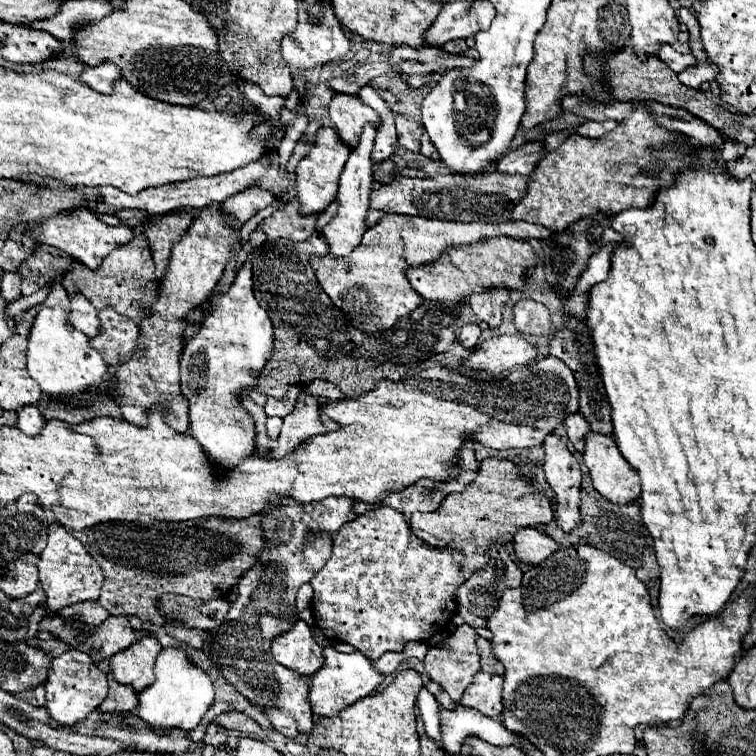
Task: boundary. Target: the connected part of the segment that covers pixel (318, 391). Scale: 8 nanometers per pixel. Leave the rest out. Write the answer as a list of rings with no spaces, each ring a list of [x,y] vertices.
[[[312,381],[308,385],[302,387],[304,393],[310,393],[310,395],[316,395],[316,397],[322,397],[320,405],[326,405],[326,403],[332,403],[336,399],[344,399],[344,393],[338,391],[332,383],[328,381]]]

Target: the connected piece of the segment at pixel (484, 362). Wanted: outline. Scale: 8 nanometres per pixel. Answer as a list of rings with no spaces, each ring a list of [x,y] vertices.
[[[500,335],[486,339],[482,347],[472,349],[472,353],[460,361],[460,373],[486,371],[490,375],[500,375],[520,363],[528,363],[536,355],[536,349],[518,335]]]

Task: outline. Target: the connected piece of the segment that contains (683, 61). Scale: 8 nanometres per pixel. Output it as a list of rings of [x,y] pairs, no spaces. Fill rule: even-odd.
[[[660,45],[660,49],[658,49],[658,57],[660,57],[660,59],[662,59],[674,73],[680,73],[680,71],[684,71],[686,67],[690,67],[690,65],[696,63],[696,57],[694,57],[692,53],[682,55],[682,53],[674,51],[670,45]]]

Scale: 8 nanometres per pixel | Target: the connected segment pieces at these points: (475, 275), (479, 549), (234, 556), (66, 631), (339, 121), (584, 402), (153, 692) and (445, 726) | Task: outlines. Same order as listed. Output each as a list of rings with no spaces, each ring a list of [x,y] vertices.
[[[496,237],[484,239],[484,243],[472,243],[472,247],[456,247],[456,251],[448,251],[440,263],[428,263],[428,267],[408,267],[408,281],[420,295],[424,295],[424,299],[442,301],[448,309],[456,309],[474,291],[492,287],[522,291],[522,275],[532,265],[536,265],[536,255],[528,241]]]
[[[486,459],[482,461],[482,467],[478,469],[476,481],[472,481],[462,493],[452,493],[440,503],[440,507],[432,513],[414,513],[410,517],[410,531],[424,543],[432,547],[454,547],[460,549],[466,561],[462,563],[462,571],[476,571],[488,561],[488,551],[494,543],[504,543],[512,541],[512,535],[520,527],[530,527],[530,525],[544,525],[554,519],[554,511],[550,507],[550,501],[546,495],[534,491],[524,477],[518,473],[518,467],[510,461],[504,459]]]
[[[192,519],[180,523],[126,523],[110,521],[88,529],[86,545],[90,555],[104,571],[104,587],[98,603],[112,615],[136,615],[142,621],[162,625],[164,617],[156,609],[156,599],[162,593],[188,595],[192,599],[216,599],[228,595],[238,579],[256,565],[258,553],[264,547],[264,529],[250,519]]]
[[[54,615],[44,617],[38,625],[38,631],[48,631],[68,647],[84,651],[88,655],[96,653],[102,659],[110,659],[136,641],[136,635],[126,617],[108,617],[98,627],[90,627],[80,621]]]
[[[334,93],[330,101],[330,119],[336,123],[340,137],[350,147],[356,147],[362,127],[366,123],[374,123],[376,127],[380,125],[378,113],[366,103],[362,103],[358,95],[348,95],[348,93]]]
[[[570,321],[550,343],[550,353],[560,357],[572,371],[580,389],[580,411],[584,413],[584,417],[588,419],[592,431],[604,433],[604,435],[612,435],[612,421],[610,421],[610,405],[604,393],[604,385],[600,381],[600,373],[596,369],[596,359],[594,359],[594,349],[592,349],[592,341],[590,341],[590,333],[588,327],[584,325],[584,321]]]
[[[164,647],[154,663],[156,681],[140,691],[140,707],[138,715],[146,723],[150,723],[156,731],[168,727],[180,729],[196,729],[208,707],[214,703],[214,683],[206,675],[206,671],[190,661],[182,647]]]
[[[440,707],[440,723],[442,745],[452,755],[460,751],[460,745],[468,735],[476,735],[492,745],[518,745],[516,735],[512,735],[500,719],[480,715],[470,707],[454,707],[452,711]]]

